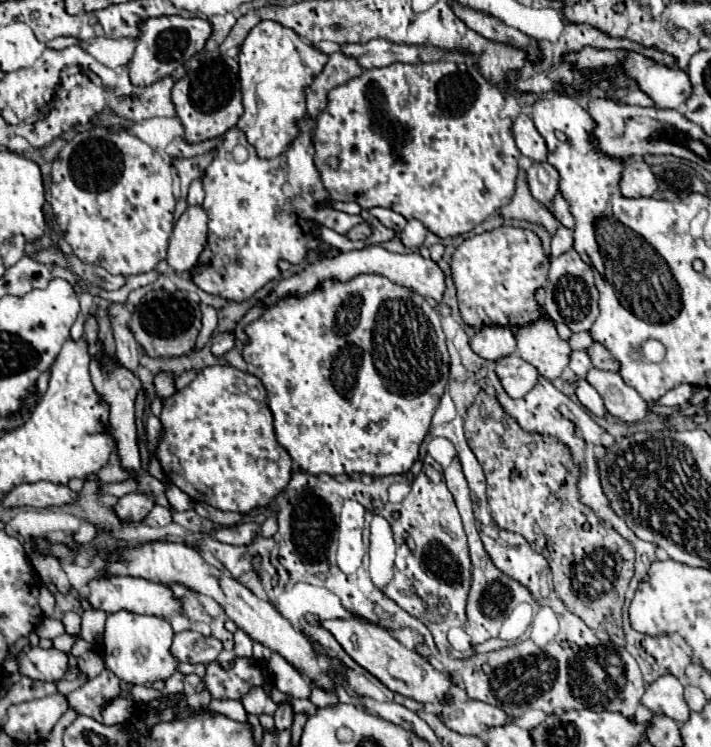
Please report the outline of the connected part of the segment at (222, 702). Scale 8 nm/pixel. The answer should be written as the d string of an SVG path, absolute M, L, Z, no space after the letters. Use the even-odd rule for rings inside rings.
M213 699L209 703L209 707L213 713L223 713L235 721L247 721L247 713L245 713L243 705L235 703L233 699Z

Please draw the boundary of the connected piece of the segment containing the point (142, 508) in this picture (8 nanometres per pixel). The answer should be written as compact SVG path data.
M129 493L119 499L115 505L115 513L121 519L121 523L139 523L147 517L147 513L153 509L153 497L151 495L139 495Z

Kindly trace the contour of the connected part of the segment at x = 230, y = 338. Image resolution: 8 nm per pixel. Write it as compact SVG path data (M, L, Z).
M223 331L213 337L213 355L225 355L231 347L235 345L235 333L233 331Z

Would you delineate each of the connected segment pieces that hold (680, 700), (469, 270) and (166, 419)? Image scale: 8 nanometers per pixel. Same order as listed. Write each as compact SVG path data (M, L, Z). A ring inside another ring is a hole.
M663 675L653 681L647 687L641 703L651 713L663 713L681 723L689 719L689 705L683 697L683 685L673 675Z
M501 225L493 231L485 231L481 235L465 239L451 257L451 275L457 289L457 301L459 301L459 313L469 327L523 327L533 323L535 319L543 317L543 309L535 301L535 291L539 287L547 285L547 271L549 271L549 257L545 255L543 243L537 233L531 229L519 229Z
M231 365L205 367L195 381L179 389L163 401L159 415L161 437L155 447L155 457L163 473L193 501L207 503L221 511L251 513L257 507L267 507L291 479L291 457L279 445L273 427L273 415L267 407L267 389L263 381L251 373Z

